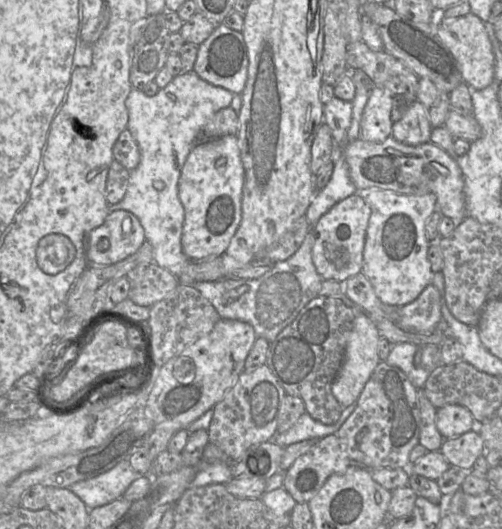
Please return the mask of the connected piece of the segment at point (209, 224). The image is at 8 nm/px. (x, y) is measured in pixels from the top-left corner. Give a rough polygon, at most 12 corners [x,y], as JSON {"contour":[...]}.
{"contour":[[236,135],[198,141],[178,181],[183,253],[222,255],[241,222]]}

